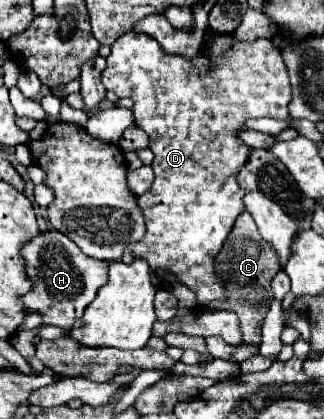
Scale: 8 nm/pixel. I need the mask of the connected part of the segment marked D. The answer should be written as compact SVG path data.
M129 30L111 46L107 66L101 82L119 98L131 98L135 124L149 134L149 148L155 154L153 186L139 196L139 208L145 216L145 238L127 248L123 262L131 264L135 258L147 260L153 270L169 270L197 296L197 308L205 310L207 304L227 298L227 286L215 272L215 254L223 248L235 218L243 210L243 190L237 184L237 172L247 160L247 150L237 142L235 132L243 130L247 118L277 118L289 116L287 104L291 100L291 86L287 66L273 40L239 42L231 34L219 36L211 46L201 50L201 56L185 60L161 50L155 38Z

